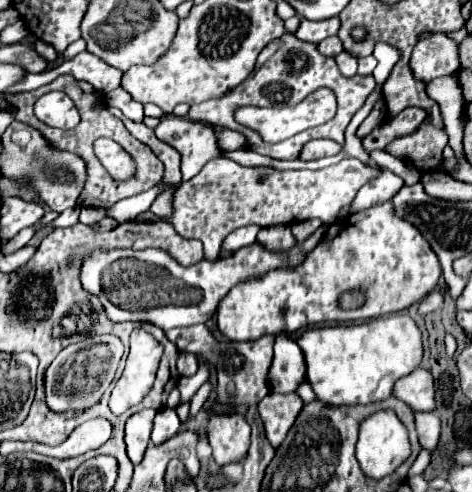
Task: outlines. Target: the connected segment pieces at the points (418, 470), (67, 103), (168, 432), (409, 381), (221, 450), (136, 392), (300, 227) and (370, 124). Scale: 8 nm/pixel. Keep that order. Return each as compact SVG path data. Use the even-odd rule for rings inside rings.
M422 448L422 452L416 456L414 464L410 466L410 472L408 472L408 476L416 476L416 474L422 474L422 470L428 466L428 462L430 462L430 452L428 452L426 448Z
M59 91L59 96L42 96L36 104L36 116L48 126L60 130L72 130L80 122L76 106L66 94Z
M164 408L156 414L154 418L154 430L152 430L152 442L160 444L164 440L168 440L172 434L176 434L180 430L180 418L176 414L176 410L172 408Z
M416 368L414 372L396 380L392 396L406 402L412 410L434 410L434 380L432 374L424 368Z
M210 414L208 416L208 442L218 466L240 462L246 458L250 446L250 426L238 414Z
M132 332L126 370L122 378L116 382L110 396L110 410L114 414L122 414L130 406L136 406L150 392L162 352L162 344L156 342L148 332Z
M306 220L306 222L300 222L300 224L292 224L292 234L294 234L296 242L304 242L320 226L322 226L320 220Z
M382 98L374 104L374 108L372 108L372 112L368 114L368 118L360 124L360 128L358 128L358 138L364 138L382 118L384 118L384 114L386 114L386 106L384 106L384 102L382 102Z

